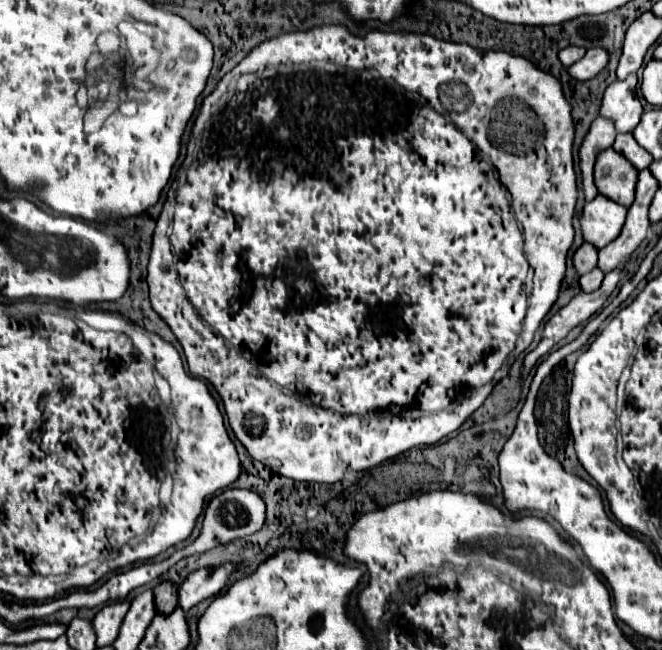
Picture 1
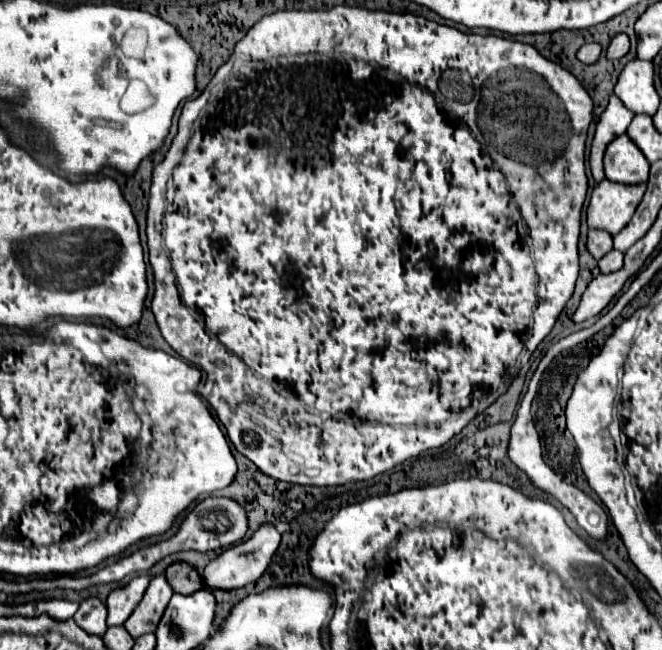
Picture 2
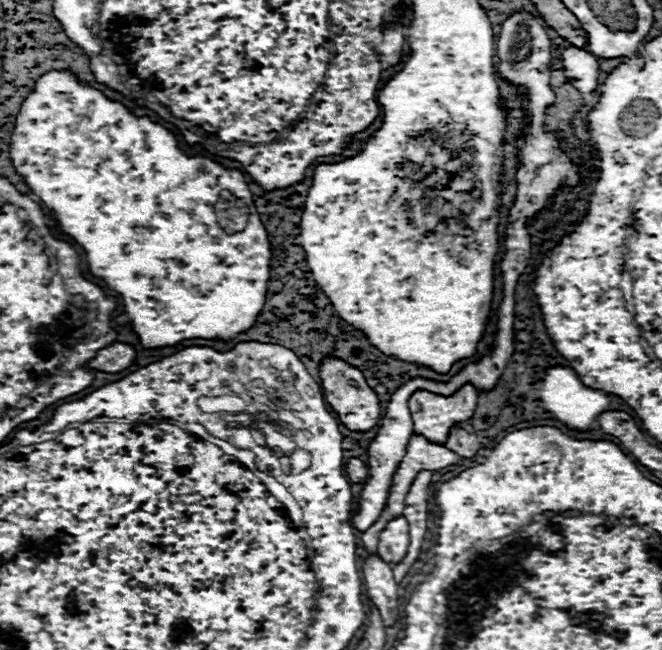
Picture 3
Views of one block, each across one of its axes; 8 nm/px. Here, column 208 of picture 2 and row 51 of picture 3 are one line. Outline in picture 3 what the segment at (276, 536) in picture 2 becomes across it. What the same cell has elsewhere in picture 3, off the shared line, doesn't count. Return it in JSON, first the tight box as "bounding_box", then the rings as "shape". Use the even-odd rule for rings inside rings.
{"bounding_box":[562,46,598,94],"shape":[[[568,46],[562,52],[564,74],[574,88],[588,94],[598,88],[598,60],[594,54],[578,46]]]}

